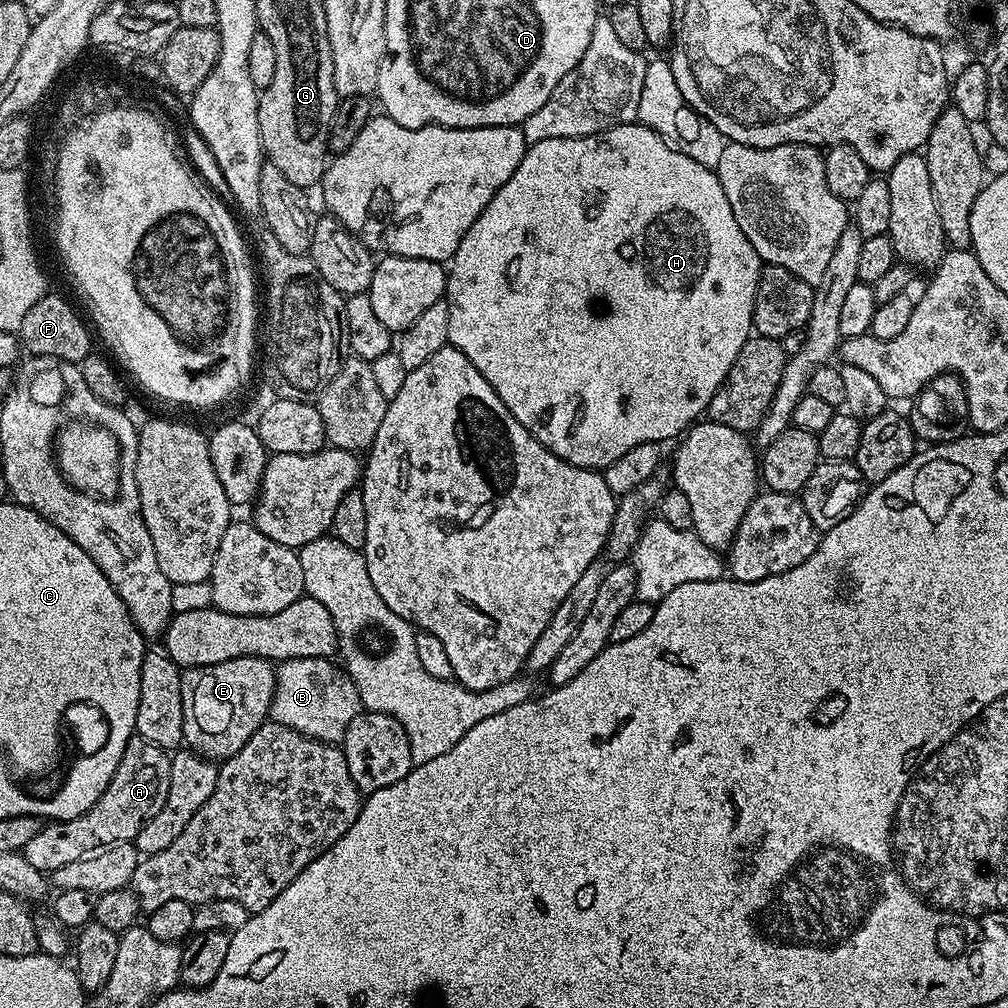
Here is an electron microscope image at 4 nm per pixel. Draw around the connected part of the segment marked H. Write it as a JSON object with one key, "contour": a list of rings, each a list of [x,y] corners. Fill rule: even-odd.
{"contour":[[[633,122],[616,124],[593,136],[546,138],[546,142],[525,147],[522,162],[510,174],[510,182],[490,198],[486,210],[478,214],[474,226],[458,242],[458,250],[446,272],[450,310],[448,344],[462,350],[474,362],[478,374],[490,382],[506,410],[546,450],[579,468],[603,470],[610,462],[622,458],[626,450],[634,450],[634,446],[675,441],[707,413],[710,398],[714,398],[727,378],[734,358],[738,358],[738,350],[753,335],[752,315],[761,267],[760,256],[750,246],[750,238],[742,234],[742,226],[738,226],[738,218],[734,218],[734,210],[726,202],[726,190],[722,190],[715,171],[674,150],[654,130]]]}

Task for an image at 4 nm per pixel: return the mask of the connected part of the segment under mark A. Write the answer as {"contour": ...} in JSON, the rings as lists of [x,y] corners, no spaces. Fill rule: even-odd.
{"contour":[[[133,735],[132,741],[122,750],[122,762],[118,762],[118,770],[114,770],[114,778],[110,778],[110,786],[78,818],[57,820],[45,823],[38,830],[38,835],[26,842],[22,855],[34,870],[51,874],[58,866],[66,866],[82,858],[86,850],[98,850],[98,846],[126,844],[135,841],[138,830],[162,810],[162,802],[166,802],[166,794],[170,790],[170,766],[172,761],[165,749],[146,742],[141,736]]]}

